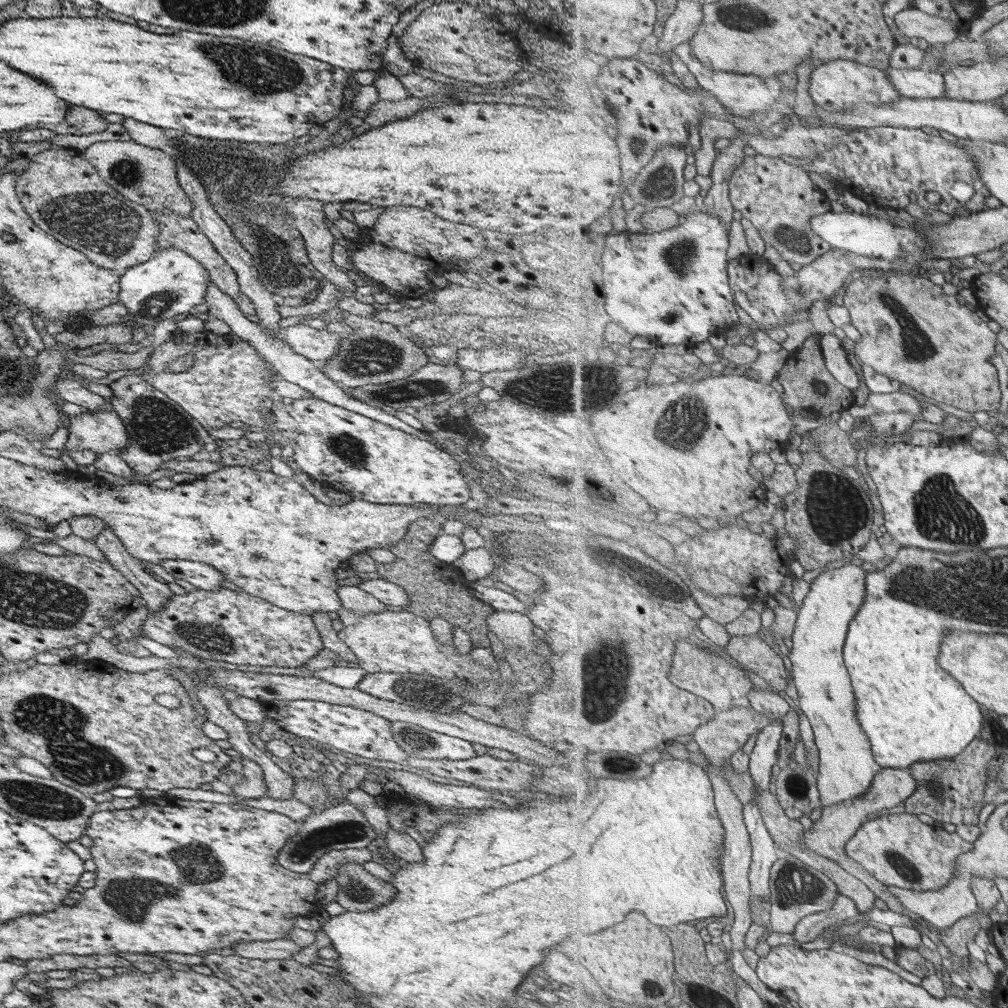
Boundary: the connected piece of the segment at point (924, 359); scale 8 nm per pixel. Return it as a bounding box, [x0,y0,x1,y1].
[842,270,1003,413]

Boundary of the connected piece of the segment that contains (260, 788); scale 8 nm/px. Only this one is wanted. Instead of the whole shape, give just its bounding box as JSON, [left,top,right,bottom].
[232,757,267,801]

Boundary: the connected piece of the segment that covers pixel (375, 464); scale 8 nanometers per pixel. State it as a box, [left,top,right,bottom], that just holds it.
[286,399,470,506]

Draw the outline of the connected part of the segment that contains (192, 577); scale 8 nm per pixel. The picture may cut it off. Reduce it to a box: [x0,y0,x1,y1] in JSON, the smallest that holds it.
[159,560,224,590]

